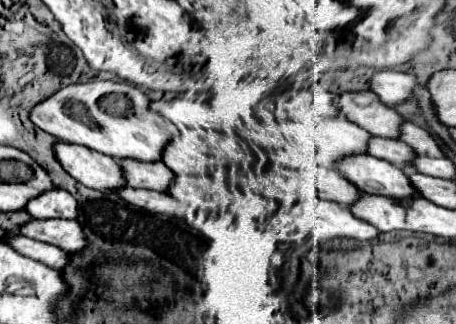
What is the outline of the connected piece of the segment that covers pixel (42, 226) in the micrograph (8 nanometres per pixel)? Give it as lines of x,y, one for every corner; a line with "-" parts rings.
31,219
19,227
19,233
63,251
81,251
87,243
81,225
71,219

